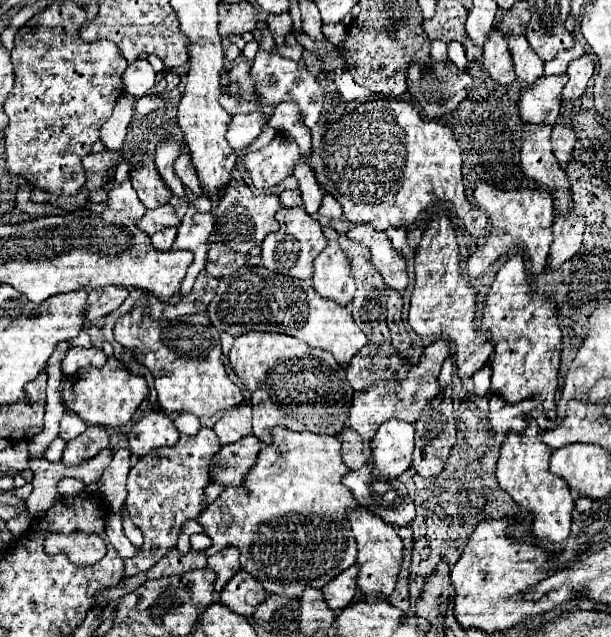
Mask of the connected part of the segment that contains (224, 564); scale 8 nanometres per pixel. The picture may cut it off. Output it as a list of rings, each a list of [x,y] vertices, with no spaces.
[[[227,546],[219,552],[215,552],[213,556],[209,556],[209,568],[217,572],[217,582],[215,582],[215,598],[217,598],[221,588],[229,582],[227,578],[231,578],[239,570],[239,552],[237,552],[237,548]]]

